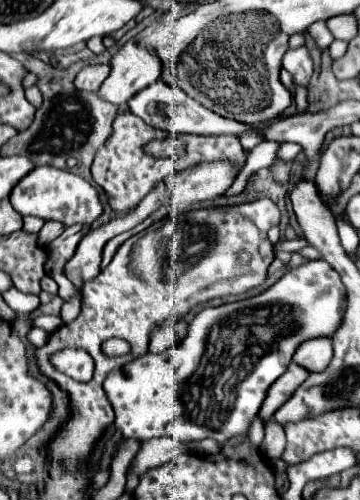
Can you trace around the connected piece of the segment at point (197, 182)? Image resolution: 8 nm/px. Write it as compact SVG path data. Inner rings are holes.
M216 161L212 165L194 165L192 169L180 171L164 181L166 189L170 191L166 207L216 199L234 183L234 177L236 169L232 169L232 165L226 161Z

